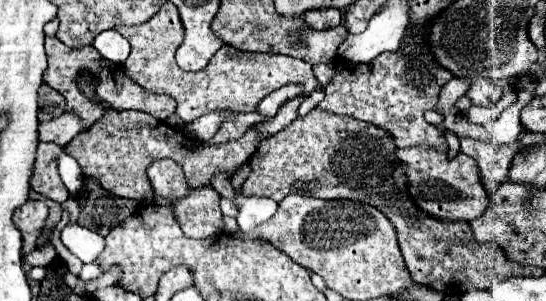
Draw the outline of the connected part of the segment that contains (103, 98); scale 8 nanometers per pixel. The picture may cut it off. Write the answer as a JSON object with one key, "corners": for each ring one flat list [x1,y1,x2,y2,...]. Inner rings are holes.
{"corners":[[46,38,46,56,48,56,48,68,44,72,44,82,58,90,66,98,66,110,68,112,78,112,78,116,84,120,84,124,90,128,96,120,102,118,102,112,106,108,116,108,116,110,140,110,146,112,158,120,166,120,176,112,174,98,166,94,152,94,146,92,140,84,134,84,130,76,126,76,124,68,102,58,94,46,82,46,82,48,68,48,64,46,58,38],[82,78,92,78,94,80,94,100,86,98,86,94,80,90,78,82]]}

